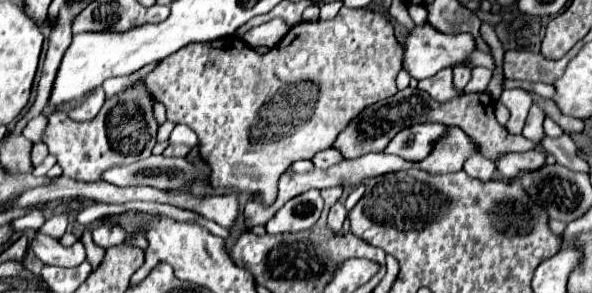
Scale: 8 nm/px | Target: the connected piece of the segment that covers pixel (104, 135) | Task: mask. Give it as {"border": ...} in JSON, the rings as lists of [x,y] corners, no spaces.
{"border":[[[145,81],[133,83],[123,93],[105,99],[97,117],[89,121],[71,121],[67,113],[53,111],[47,115],[47,129],[41,141],[49,153],[57,157],[65,177],[77,181],[99,181],[99,175],[107,167],[129,165],[139,159],[147,159],[157,143],[157,121],[153,115],[155,97]]]}

